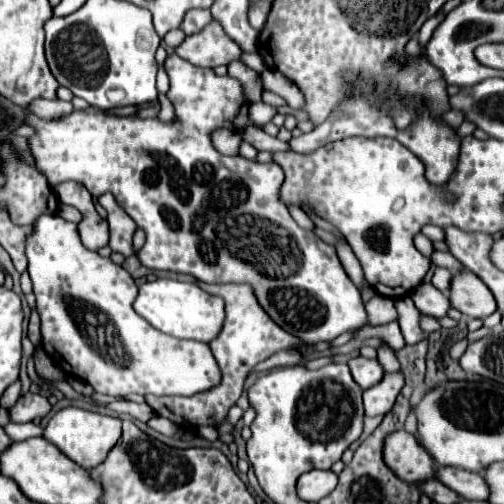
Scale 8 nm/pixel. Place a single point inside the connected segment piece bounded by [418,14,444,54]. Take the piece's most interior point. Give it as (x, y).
(426, 31)

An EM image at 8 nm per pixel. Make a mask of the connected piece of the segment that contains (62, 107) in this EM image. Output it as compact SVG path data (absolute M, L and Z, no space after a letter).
M54 98L54 100L34 100L28 108L30 108L32 114L50 120L54 116L64 116L66 112L70 112L72 110L72 104Z

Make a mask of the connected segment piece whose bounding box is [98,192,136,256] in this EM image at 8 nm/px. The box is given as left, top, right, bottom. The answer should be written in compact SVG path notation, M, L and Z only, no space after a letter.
M110 192L102 194L98 198L100 206L108 212L108 226L110 226L110 248L114 252L120 252L124 256L134 254L132 252L132 234L136 230L134 220L118 206L116 198L110 196Z

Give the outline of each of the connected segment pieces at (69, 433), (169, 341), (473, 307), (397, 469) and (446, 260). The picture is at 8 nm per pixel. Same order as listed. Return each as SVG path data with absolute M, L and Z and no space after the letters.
M66 406L50 418L50 422L44 428L44 438L48 442L52 442L54 446L58 446L58 450L64 452L78 466L90 470L90 468L98 466L106 458L106 452L110 452L110 448L118 442L120 418L98 414L92 410L78 408L78 406Z
M40 216L26 236L26 258L28 274L34 284L36 308L42 320L42 348L62 372L80 378L96 392L114 398L124 394L192 396L218 384L220 372L208 344L170 338L136 314L132 302L138 288L132 276L110 258L84 248L74 222L68 222L62 216Z
M462 268L452 276L448 298L450 298L452 308L456 308L462 314L472 316L472 318L484 320L486 316L496 312L496 300L492 296L492 292L468 268Z
M406 430L392 432L384 444L384 460L394 474L410 484L436 478L436 462L428 450Z
M438 250L432 252L432 264L434 264L434 266L450 268L450 272L456 272L458 268L462 268L456 260L452 260L452 256L448 256L448 252L438 252Z

